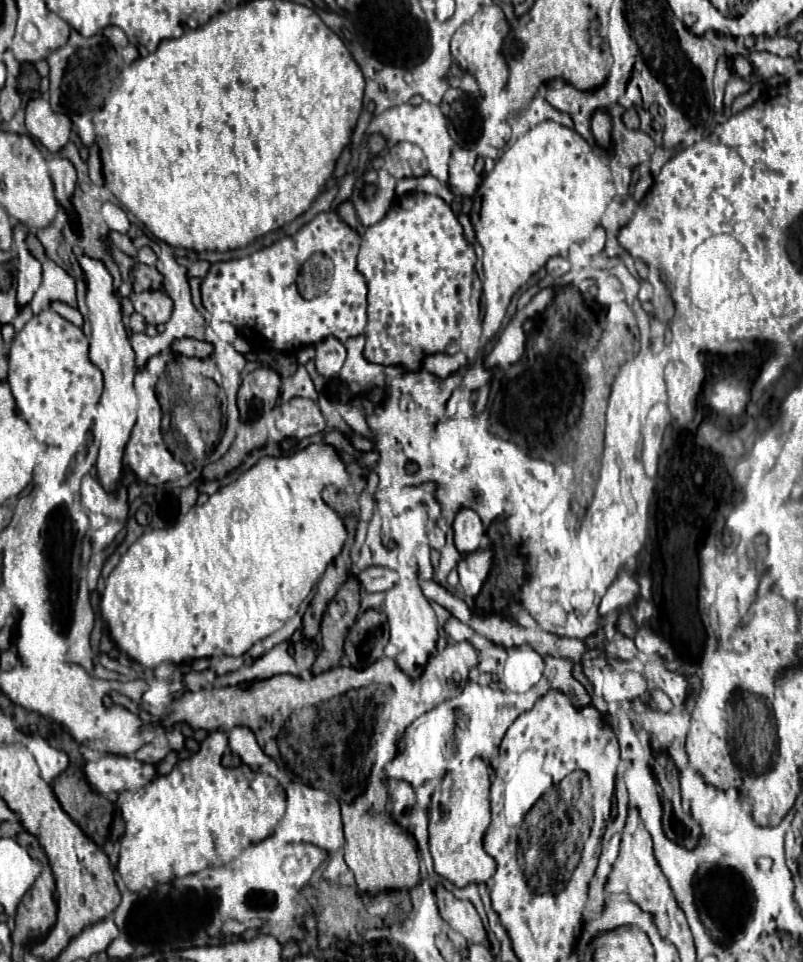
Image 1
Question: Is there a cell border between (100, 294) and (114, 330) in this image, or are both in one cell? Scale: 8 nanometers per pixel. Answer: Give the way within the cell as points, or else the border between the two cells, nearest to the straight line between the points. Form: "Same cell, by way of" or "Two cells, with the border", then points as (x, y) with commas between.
Same cell, by way of (112, 324)

